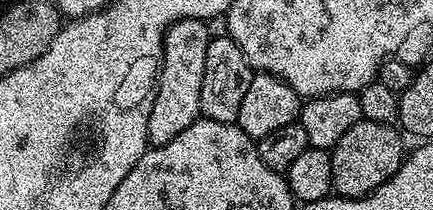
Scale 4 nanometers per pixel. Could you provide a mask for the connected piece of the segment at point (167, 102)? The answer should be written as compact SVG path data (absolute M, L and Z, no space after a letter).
M201 18L177 20L164 34L163 58L159 62L155 99L147 125L147 141L151 146L169 144L173 136L181 136L181 132L201 116L201 76L205 76L205 51L211 39L207 23Z

